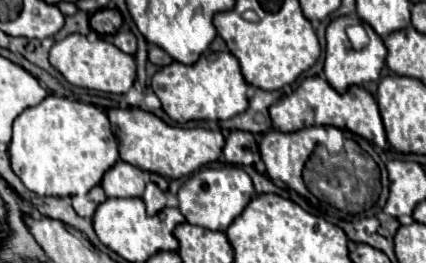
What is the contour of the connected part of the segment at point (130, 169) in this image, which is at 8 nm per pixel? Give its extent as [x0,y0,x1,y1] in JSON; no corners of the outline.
[100,160,144,198]

